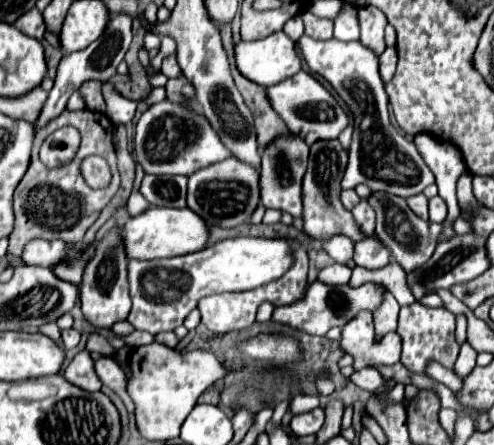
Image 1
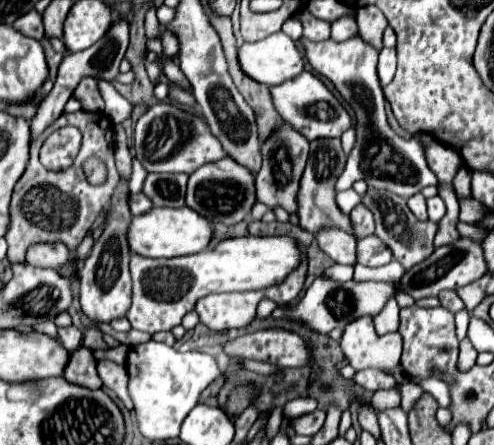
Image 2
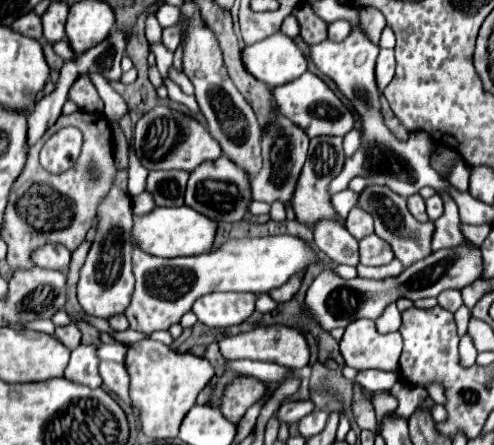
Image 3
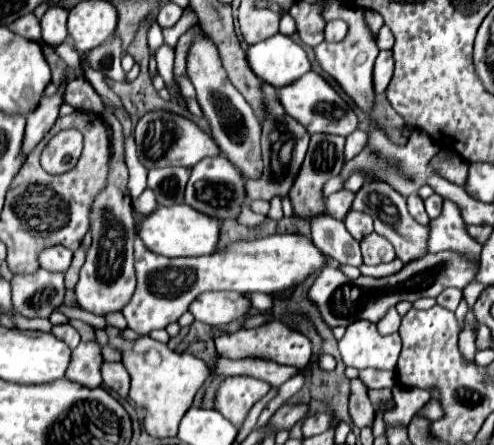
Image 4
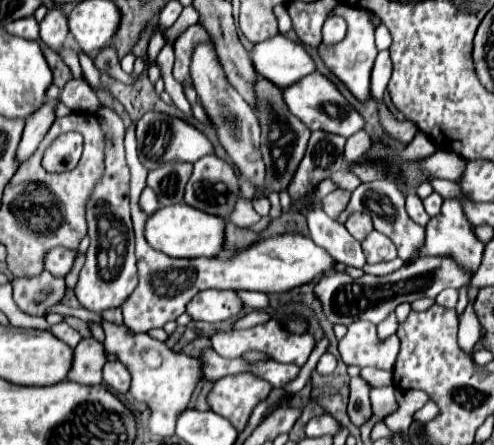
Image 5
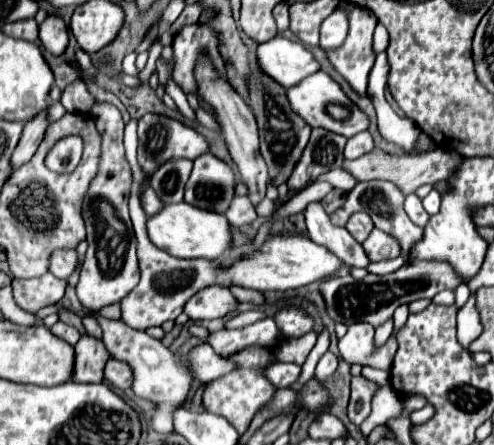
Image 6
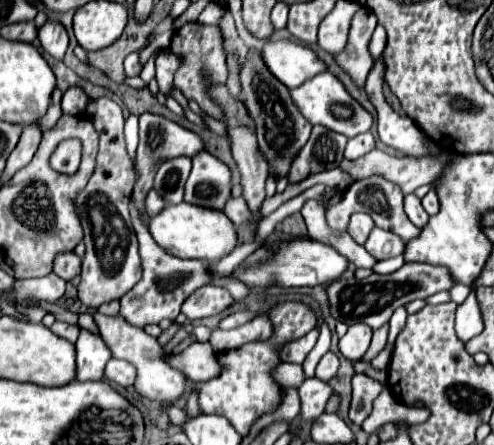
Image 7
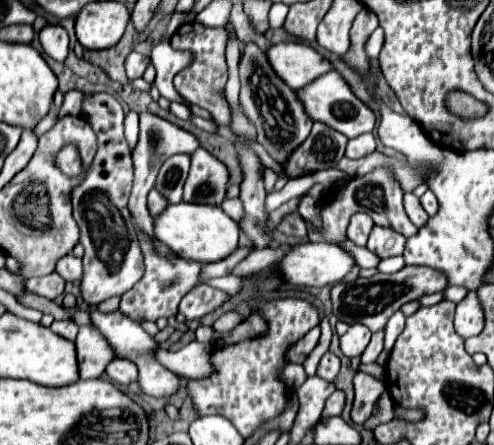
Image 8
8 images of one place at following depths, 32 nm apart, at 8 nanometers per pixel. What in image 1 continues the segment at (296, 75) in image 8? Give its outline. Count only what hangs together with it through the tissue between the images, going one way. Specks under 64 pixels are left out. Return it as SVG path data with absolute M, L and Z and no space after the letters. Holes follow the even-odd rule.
M274 32L256 42L236 44L236 64L248 80L262 86L280 84L302 70L296 44L284 32Z

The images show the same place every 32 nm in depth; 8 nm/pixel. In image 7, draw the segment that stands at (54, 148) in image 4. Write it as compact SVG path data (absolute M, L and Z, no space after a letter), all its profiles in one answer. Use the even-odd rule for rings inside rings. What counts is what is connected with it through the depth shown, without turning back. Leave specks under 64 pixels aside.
M64 140L64 146L60 146L60 148L52 154L50 164L52 164L56 170L64 172L64 174L74 174L74 172L78 172L81 156L82 147L79 140Z

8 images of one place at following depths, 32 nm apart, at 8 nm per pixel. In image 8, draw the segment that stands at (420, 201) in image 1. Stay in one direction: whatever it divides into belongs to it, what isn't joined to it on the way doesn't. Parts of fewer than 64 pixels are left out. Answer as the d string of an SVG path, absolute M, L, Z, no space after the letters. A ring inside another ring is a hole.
M406 192L406 194L404 194L404 208L406 208L410 220L412 220L416 226L424 226L424 224L426 224L428 214L424 212L420 200L418 200L412 192Z

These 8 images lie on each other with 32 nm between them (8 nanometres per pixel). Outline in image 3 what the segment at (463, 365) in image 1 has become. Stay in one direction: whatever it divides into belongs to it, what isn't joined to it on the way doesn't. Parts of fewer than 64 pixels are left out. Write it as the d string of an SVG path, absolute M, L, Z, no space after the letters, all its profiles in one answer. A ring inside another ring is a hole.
M466 332L462 338L460 338L460 360L462 360L462 364L464 366L472 366L474 364L474 360L476 360L476 348L474 348L474 344L472 344L472 338L470 338L470 334Z

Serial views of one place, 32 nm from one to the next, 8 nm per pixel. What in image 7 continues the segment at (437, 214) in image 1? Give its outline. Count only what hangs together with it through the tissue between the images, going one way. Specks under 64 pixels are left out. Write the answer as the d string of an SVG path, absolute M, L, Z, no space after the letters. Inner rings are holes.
M430 190L430 192L422 198L422 206L424 206L424 210L426 210L430 216L434 216L434 214L438 212L438 196L436 196L434 190Z

